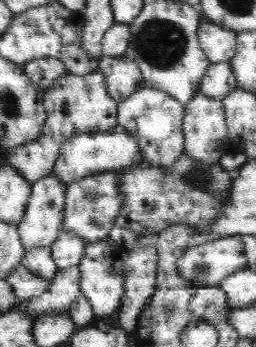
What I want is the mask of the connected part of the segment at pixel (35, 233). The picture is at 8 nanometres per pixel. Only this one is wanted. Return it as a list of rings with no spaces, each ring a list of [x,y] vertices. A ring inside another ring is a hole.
[[[52,174],[31,187],[26,214],[17,225],[26,251],[51,246],[58,239],[63,229],[67,195],[67,185]]]

